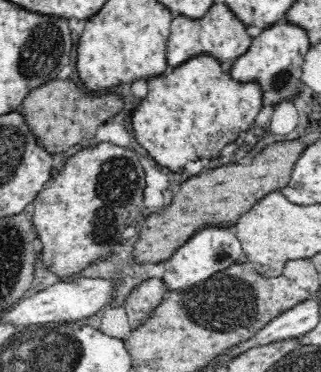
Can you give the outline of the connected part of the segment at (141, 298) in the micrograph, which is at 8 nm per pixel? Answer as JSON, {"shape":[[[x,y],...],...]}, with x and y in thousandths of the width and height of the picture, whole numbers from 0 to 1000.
{"shape":[[[489,747],[442,755],[393,798],[386,812],[402,871],[421,882],[520,793],[517,763]]]}

